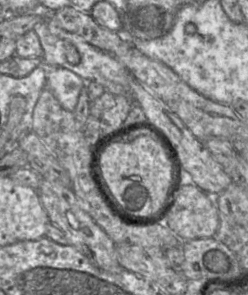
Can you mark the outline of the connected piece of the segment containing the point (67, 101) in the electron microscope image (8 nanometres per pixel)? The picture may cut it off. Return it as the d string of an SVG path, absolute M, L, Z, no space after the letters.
M58 66L45 67L47 67L46 87L64 109L73 112L86 81L68 69Z

